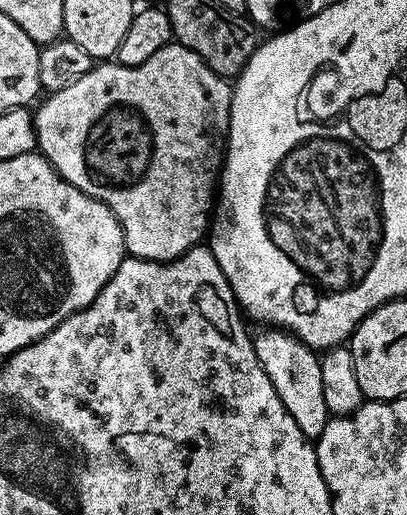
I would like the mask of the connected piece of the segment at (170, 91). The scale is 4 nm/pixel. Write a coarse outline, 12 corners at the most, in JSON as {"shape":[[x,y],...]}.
{"shape":[[170,43],[34,109],[36,149],[172,261],[205,240],[232,85]]}

